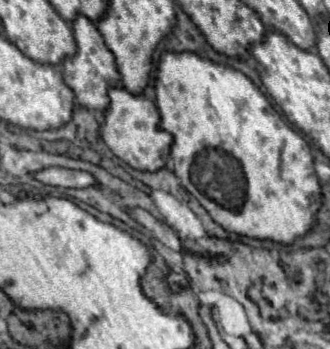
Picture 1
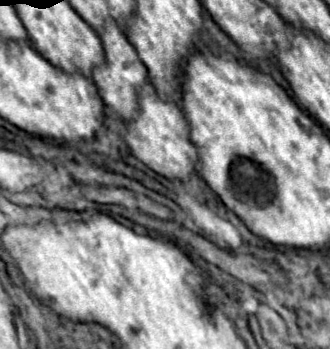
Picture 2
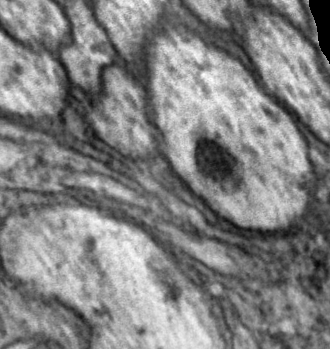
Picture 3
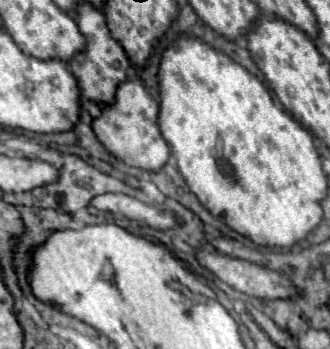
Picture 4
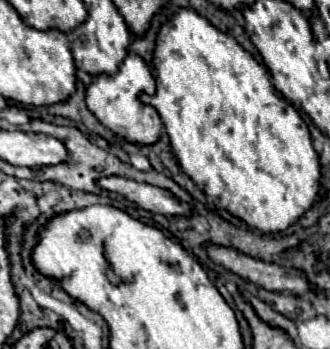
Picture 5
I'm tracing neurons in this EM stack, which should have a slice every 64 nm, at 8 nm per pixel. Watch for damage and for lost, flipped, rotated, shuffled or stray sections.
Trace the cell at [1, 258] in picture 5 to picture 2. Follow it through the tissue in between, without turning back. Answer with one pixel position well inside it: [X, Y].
[5, 341]

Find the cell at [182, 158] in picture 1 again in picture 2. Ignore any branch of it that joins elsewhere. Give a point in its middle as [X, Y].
[266, 160]

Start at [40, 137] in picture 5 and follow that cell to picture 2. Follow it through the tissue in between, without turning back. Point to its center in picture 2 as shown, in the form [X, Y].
[14, 171]

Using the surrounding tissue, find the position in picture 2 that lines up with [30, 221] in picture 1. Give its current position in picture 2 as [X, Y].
[66, 237]

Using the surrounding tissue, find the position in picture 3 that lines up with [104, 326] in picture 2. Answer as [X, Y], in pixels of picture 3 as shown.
[68, 308]

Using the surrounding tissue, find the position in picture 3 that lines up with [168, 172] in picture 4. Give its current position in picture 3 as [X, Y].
[151, 154]

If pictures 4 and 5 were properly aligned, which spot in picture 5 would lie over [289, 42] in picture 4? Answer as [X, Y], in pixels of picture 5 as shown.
[292, 29]

